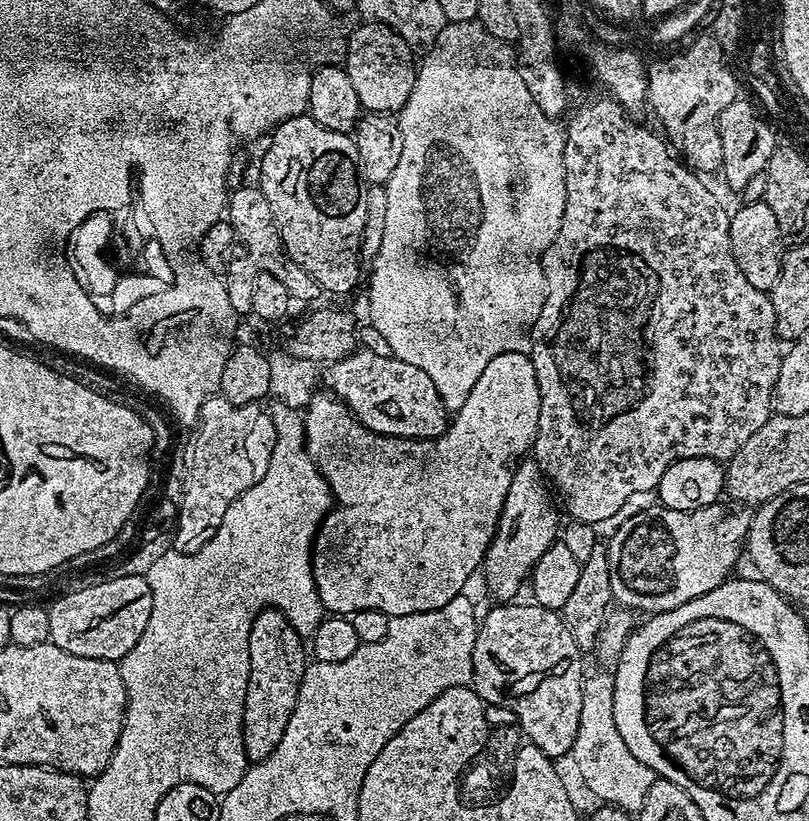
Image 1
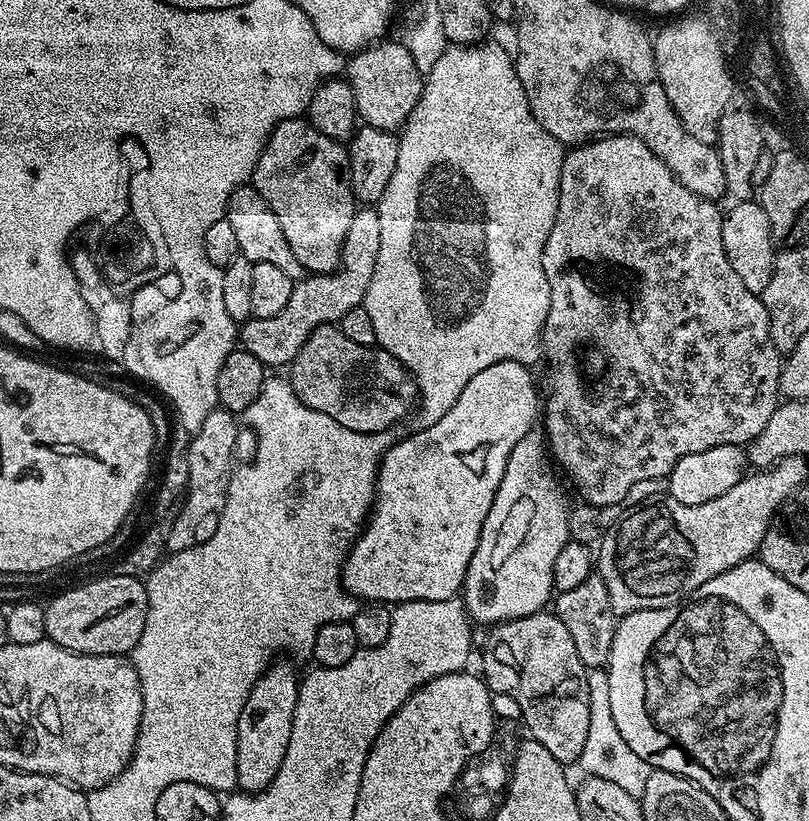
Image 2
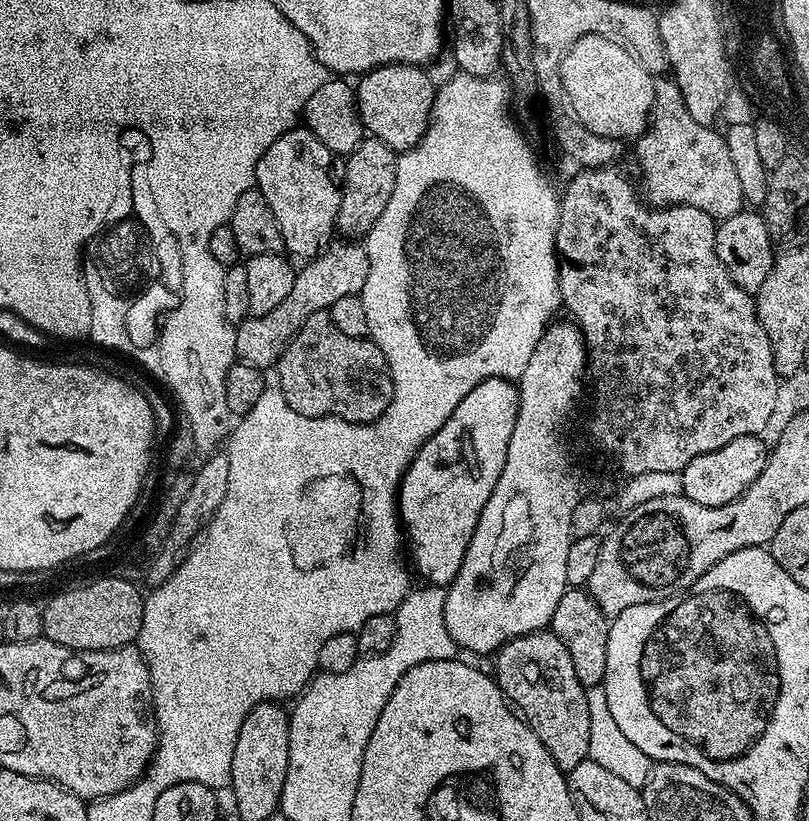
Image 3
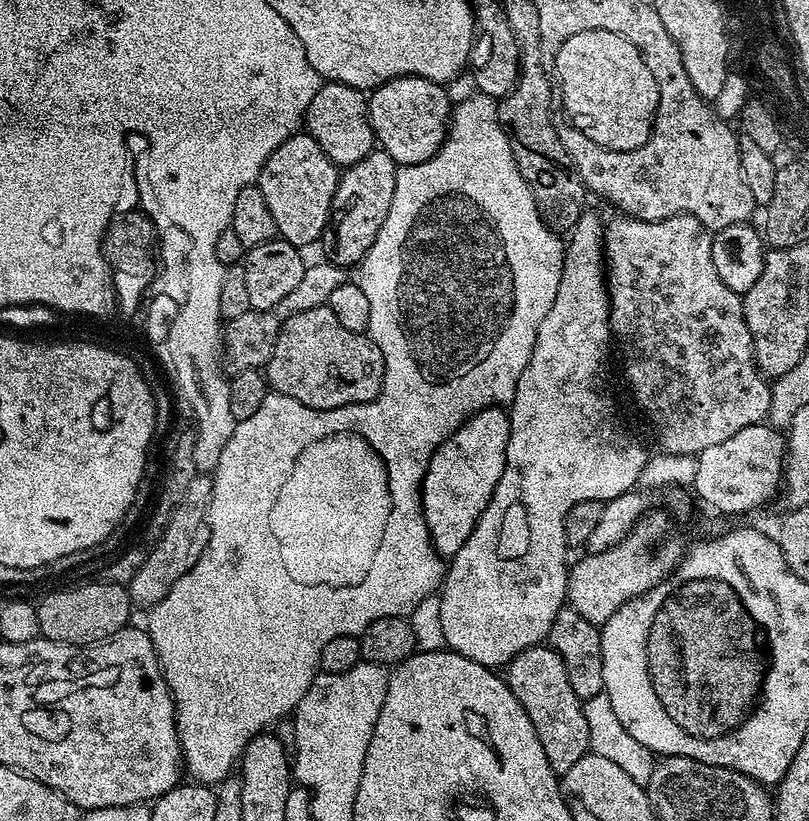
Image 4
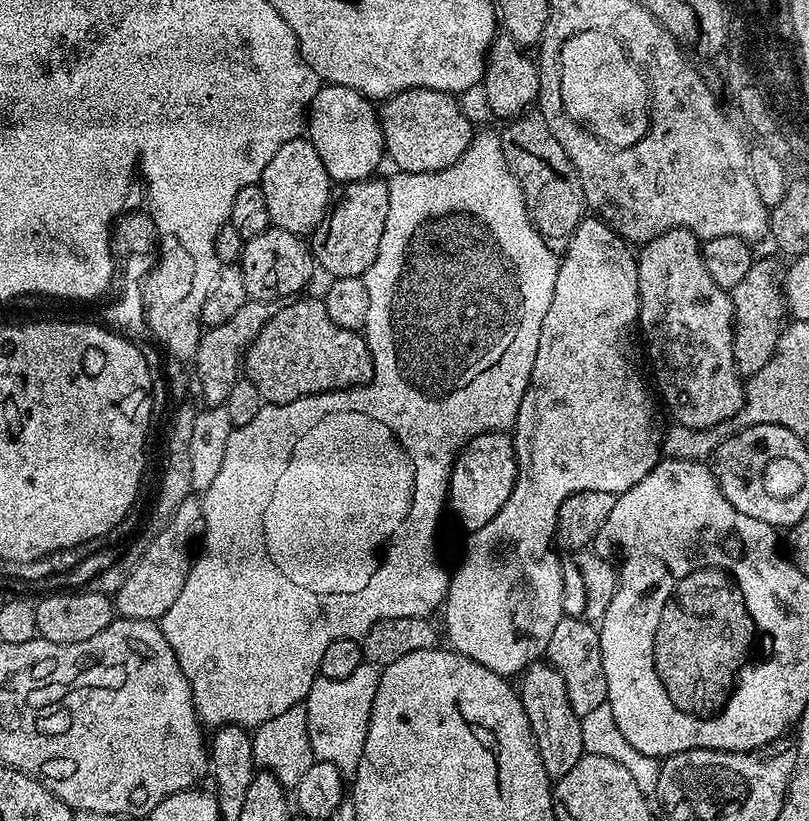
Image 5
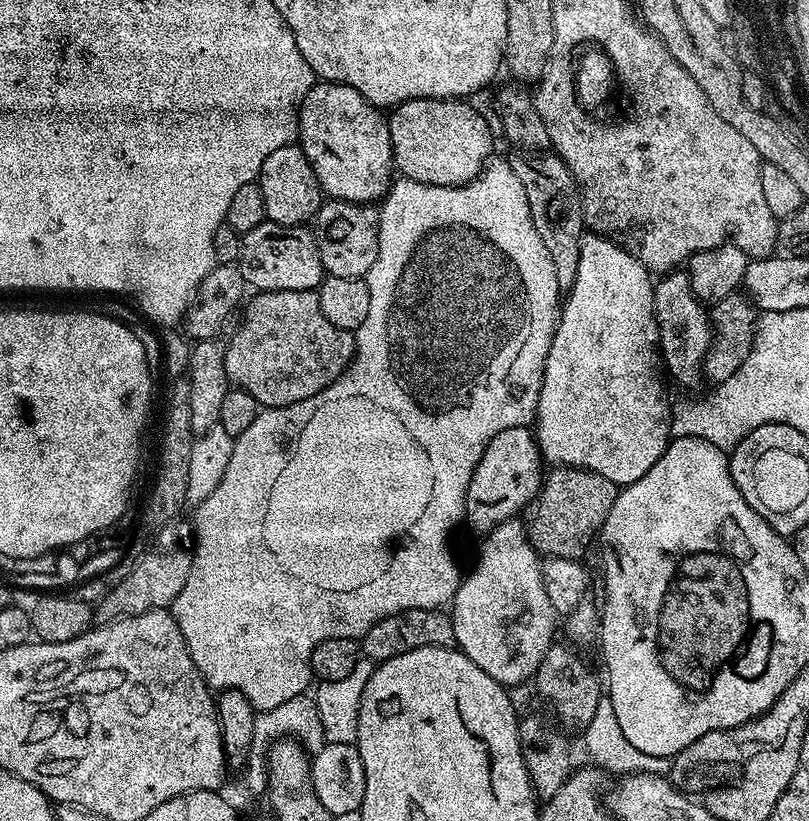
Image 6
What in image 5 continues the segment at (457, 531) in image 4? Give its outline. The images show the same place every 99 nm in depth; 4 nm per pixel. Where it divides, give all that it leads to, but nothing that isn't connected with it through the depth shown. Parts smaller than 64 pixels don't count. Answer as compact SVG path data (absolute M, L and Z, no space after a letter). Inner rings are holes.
M507 431L478 434L465 448L460 449L452 464L447 507L456 515L465 533L471 534L486 526L486 522L490 522L490 518L506 506L506 498L510 498L515 481L516 451L511 435Z

